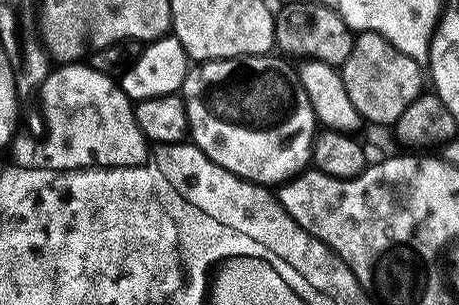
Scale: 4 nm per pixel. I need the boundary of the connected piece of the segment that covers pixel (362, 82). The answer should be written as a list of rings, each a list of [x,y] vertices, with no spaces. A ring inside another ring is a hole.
[[[360,32],[354,38],[352,53],[341,66],[345,91],[353,99],[360,118],[372,121],[375,127],[394,126],[398,117],[421,93],[425,86],[425,69],[420,62],[409,59],[380,33]]]

